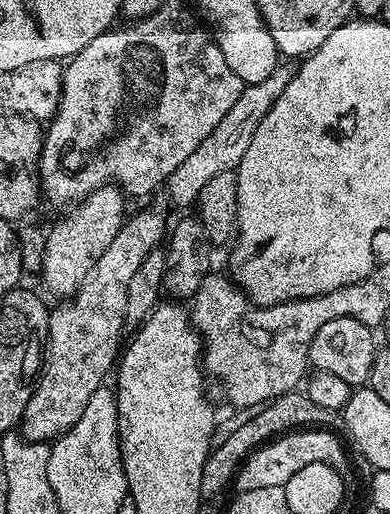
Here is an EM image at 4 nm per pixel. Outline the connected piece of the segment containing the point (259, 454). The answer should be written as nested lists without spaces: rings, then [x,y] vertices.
[[[307,427],[295,429],[282,436],[273,438],[265,445],[258,446],[234,474],[233,488],[238,493],[256,491],[256,487],[284,487],[296,471],[304,467],[312,467],[312,463],[324,463],[332,467],[344,479],[349,478],[350,461],[346,458],[346,449],[342,446],[340,438],[326,427]]]

